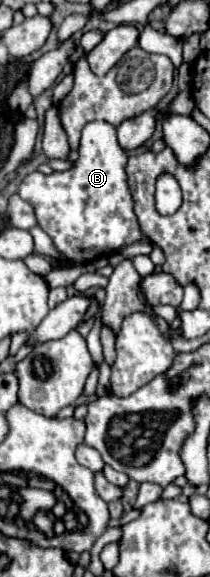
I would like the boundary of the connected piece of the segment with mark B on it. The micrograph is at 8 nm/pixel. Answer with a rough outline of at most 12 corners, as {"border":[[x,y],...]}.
{"border":[[86,124],[70,170],[32,172],[18,194],[60,254],[90,264],[148,240],[128,154]]}

